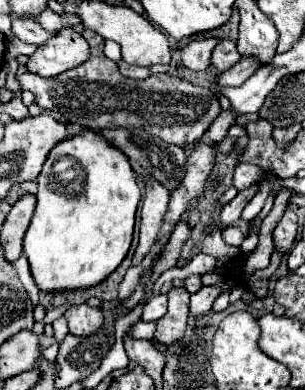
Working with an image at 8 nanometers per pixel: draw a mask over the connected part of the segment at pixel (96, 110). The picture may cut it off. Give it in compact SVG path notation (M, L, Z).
M89 29L83 31L85 41L91 47L89 59L79 67L59 73L57 77L43 79L31 73L17 77L23 89L35 95L35 103L43 109L59 111L69 123L87 129L117 129L117 127L139 127L151 135L157 135L165 143L187 147L207 131L211 119L219 115L217 101L209 101L209 87L197 87L189 81L171 75L151 75L145 81L133 81L119 73L117 63L103 55L105 39Z

